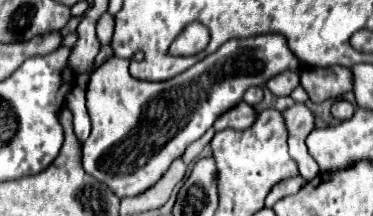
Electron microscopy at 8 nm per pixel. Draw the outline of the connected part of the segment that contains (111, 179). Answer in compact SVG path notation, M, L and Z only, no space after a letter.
M262 34L244 40L228 40L218 52L206 56L204 60L188 68L184 74L168 82L142 82L136 78L128 78L128 60L114 56L92 74L86 90L86 108L92 120L92 132L88 140L82 144L84 170L96 180L104 182L108 188L112 188L116 196L136 196L148 190L152 184L156 184L160 176L170 168L170 164L176 158L180 158L194 140L198 140L208 128L212 128L212 124L224 112L228 112L228 108L234 108L242 100L242 94L250 86L264 86L270 78L286 70L302 72L304 64L288 48L288 40L284 40L284 36L280 34Z

